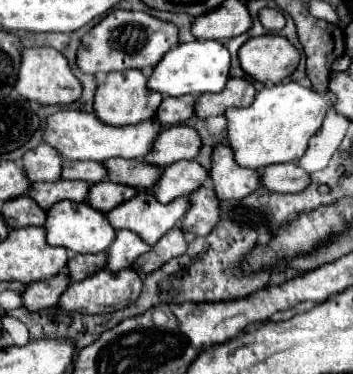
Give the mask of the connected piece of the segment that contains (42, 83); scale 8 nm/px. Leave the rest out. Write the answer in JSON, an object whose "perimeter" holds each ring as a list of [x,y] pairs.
{"perimeter":[[[32,47],[32,49],[24,49],[24,53],[22,53],[22,67],[18,73],[16,91],[24,99],[38,101],[43,105],[56,105],[56,103],[70,105],[70,103],[80,99],[82,85],[74,77],[66,57],[60,51],[56,51],[54,47]]]}

